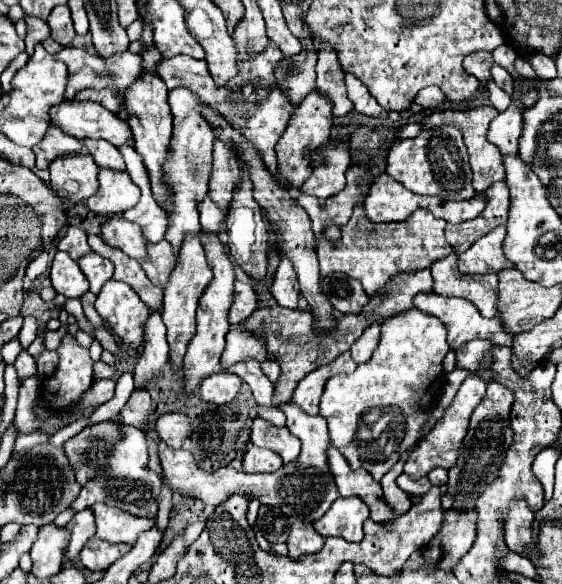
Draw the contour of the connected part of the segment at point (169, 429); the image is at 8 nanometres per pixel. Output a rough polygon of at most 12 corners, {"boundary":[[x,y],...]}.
{"boundary":[[165,413],[155,431],[163,443],[179,449],[191,433],[181,413]]}

